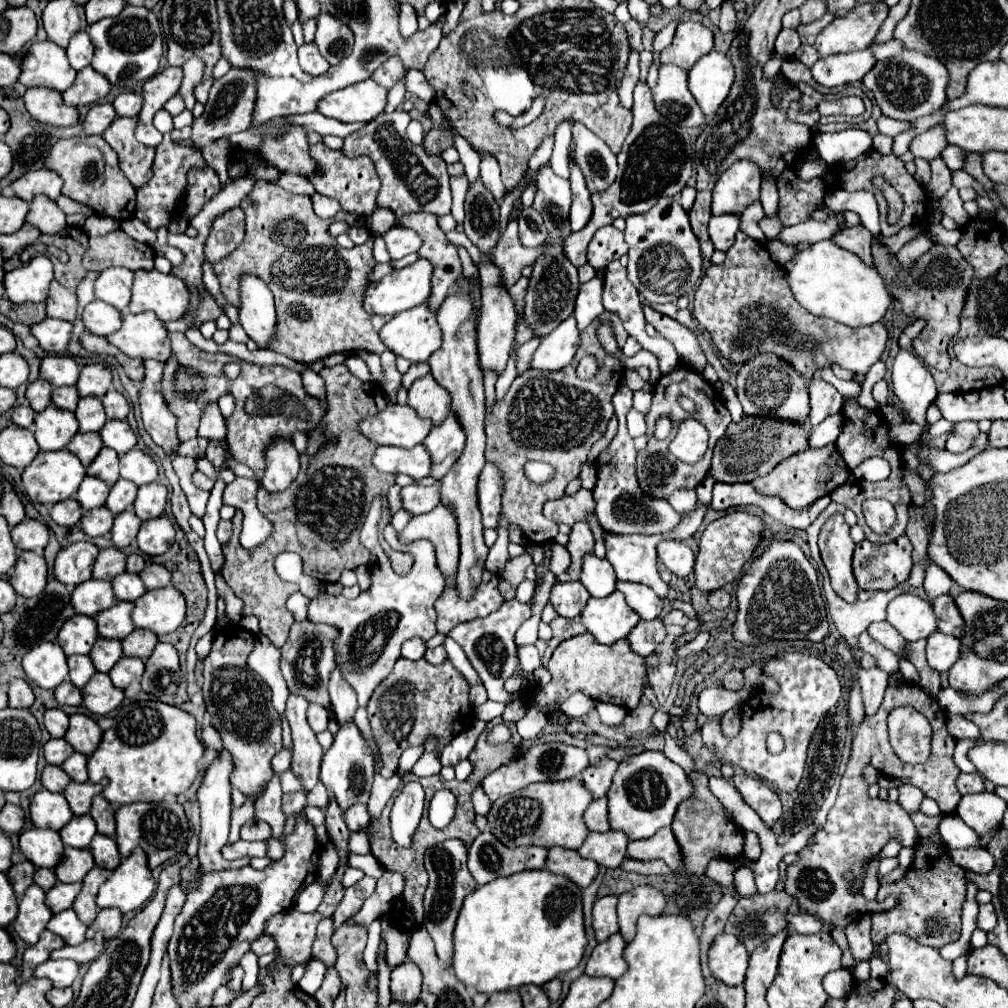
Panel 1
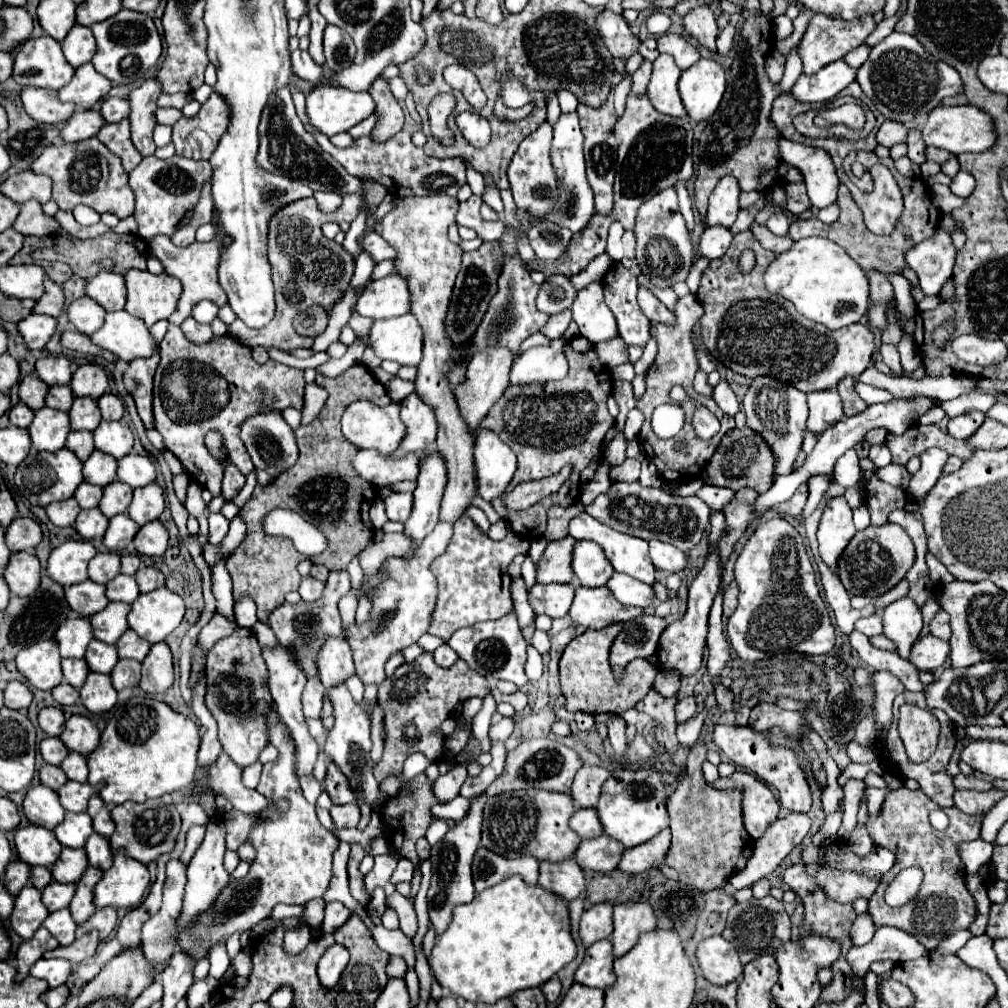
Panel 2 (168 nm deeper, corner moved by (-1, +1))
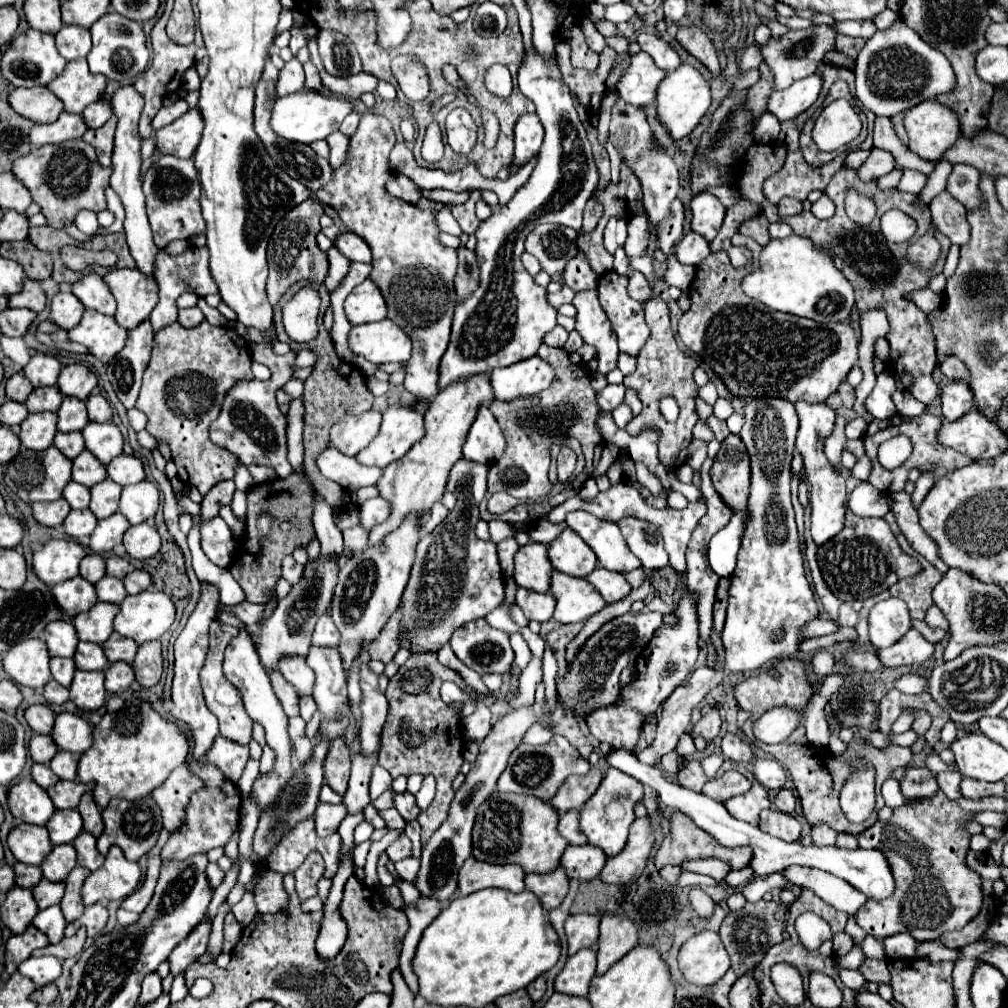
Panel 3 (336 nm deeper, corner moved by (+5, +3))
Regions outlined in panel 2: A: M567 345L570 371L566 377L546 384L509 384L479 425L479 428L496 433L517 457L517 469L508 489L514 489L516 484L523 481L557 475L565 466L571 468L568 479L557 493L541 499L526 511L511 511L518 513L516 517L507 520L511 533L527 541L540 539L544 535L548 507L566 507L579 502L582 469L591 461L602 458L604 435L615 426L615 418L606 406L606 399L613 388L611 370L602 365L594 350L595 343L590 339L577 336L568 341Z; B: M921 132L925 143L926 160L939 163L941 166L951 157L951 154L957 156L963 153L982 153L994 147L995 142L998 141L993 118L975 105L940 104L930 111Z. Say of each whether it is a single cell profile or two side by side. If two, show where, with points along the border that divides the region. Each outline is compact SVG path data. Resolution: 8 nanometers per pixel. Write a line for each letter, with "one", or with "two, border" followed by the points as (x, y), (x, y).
A: one
B: two, border (925, 146), (936, 146), (950, 154)

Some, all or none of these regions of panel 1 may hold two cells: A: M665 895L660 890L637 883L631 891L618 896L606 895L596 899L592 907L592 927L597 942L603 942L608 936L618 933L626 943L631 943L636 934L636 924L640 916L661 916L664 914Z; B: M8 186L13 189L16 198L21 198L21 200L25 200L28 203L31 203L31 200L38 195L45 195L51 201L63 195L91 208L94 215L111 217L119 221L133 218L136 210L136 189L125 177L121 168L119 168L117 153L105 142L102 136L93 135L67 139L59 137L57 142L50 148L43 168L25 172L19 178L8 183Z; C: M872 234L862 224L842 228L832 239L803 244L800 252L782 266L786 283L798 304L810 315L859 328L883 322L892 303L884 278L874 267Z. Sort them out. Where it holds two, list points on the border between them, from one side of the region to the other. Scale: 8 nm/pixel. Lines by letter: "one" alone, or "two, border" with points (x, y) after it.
A: two, border (618, 897), (615, 909), (618, 932)
B: two, border (44, 167), (53, 171), (59, 177), (61, 181), (61, 194)
C: two, border (832, 238), (841, 247), (852, 251), (866, 265), (873, 267)

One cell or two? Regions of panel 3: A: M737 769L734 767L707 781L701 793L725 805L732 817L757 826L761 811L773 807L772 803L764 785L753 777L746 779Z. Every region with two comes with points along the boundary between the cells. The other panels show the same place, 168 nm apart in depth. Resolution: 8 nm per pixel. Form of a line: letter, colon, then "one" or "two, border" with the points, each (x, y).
A: two, border (750, 777), (749, 788), (742, 794), (731, 796), (723, 804)

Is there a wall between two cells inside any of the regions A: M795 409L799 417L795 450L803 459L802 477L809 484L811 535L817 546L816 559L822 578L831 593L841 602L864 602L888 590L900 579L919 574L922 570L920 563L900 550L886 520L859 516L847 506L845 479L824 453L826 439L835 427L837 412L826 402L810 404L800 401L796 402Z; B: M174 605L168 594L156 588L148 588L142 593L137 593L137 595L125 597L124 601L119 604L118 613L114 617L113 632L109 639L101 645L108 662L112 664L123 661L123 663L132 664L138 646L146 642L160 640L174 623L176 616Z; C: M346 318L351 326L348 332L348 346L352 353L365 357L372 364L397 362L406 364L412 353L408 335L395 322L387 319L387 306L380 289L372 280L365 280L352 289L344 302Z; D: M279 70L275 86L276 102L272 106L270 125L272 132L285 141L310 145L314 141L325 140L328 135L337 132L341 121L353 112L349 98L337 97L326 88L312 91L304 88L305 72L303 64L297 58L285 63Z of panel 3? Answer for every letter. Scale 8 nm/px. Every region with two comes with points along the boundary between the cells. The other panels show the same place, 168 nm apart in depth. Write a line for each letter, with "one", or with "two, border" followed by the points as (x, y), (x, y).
A: two, border (847, 506), (844, 513), (843, 527), (830, 539), (817, 546)
B: two, border (113, 632), (116, 631), (127, 638), (131, 638), (138, 645)
C: two, border (386, 319), (368, 322), (351, 326)
D: two, border (304, 88), (290, 93), (276, 98)

